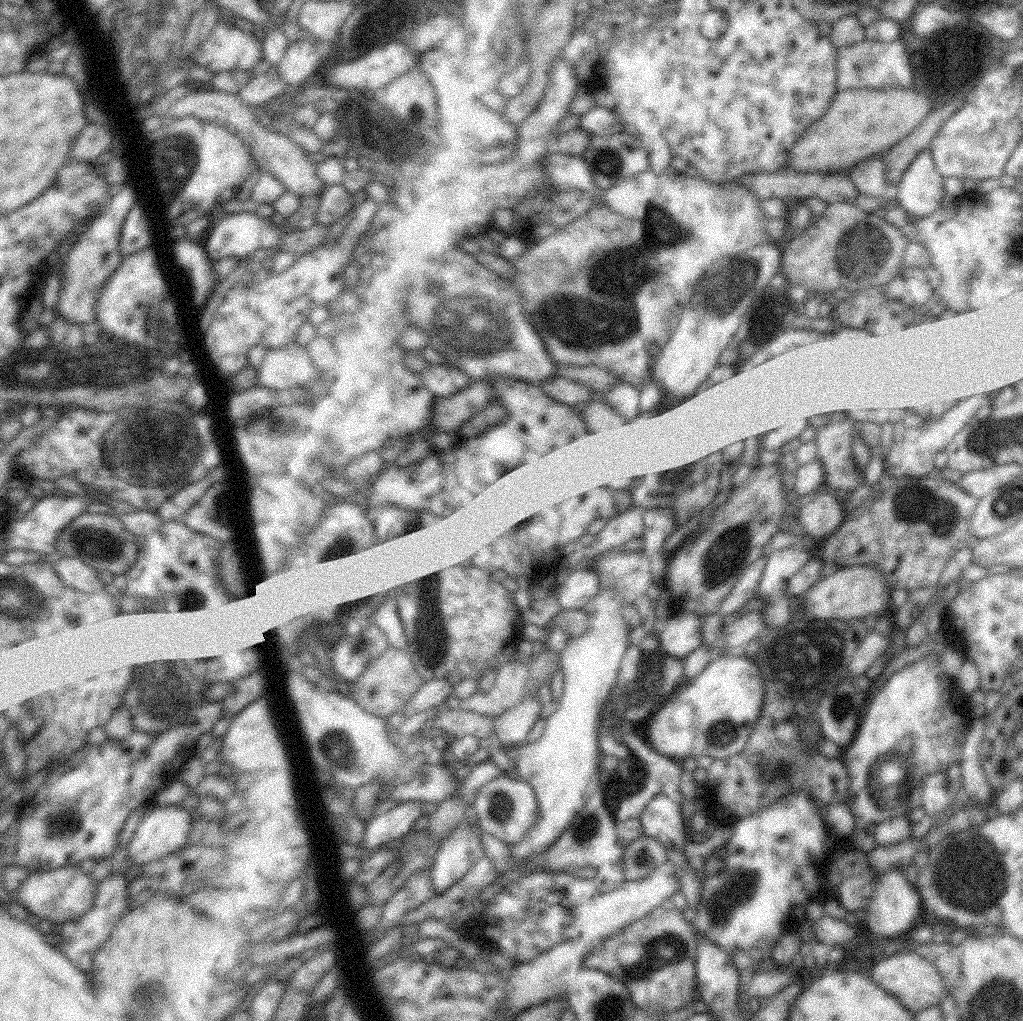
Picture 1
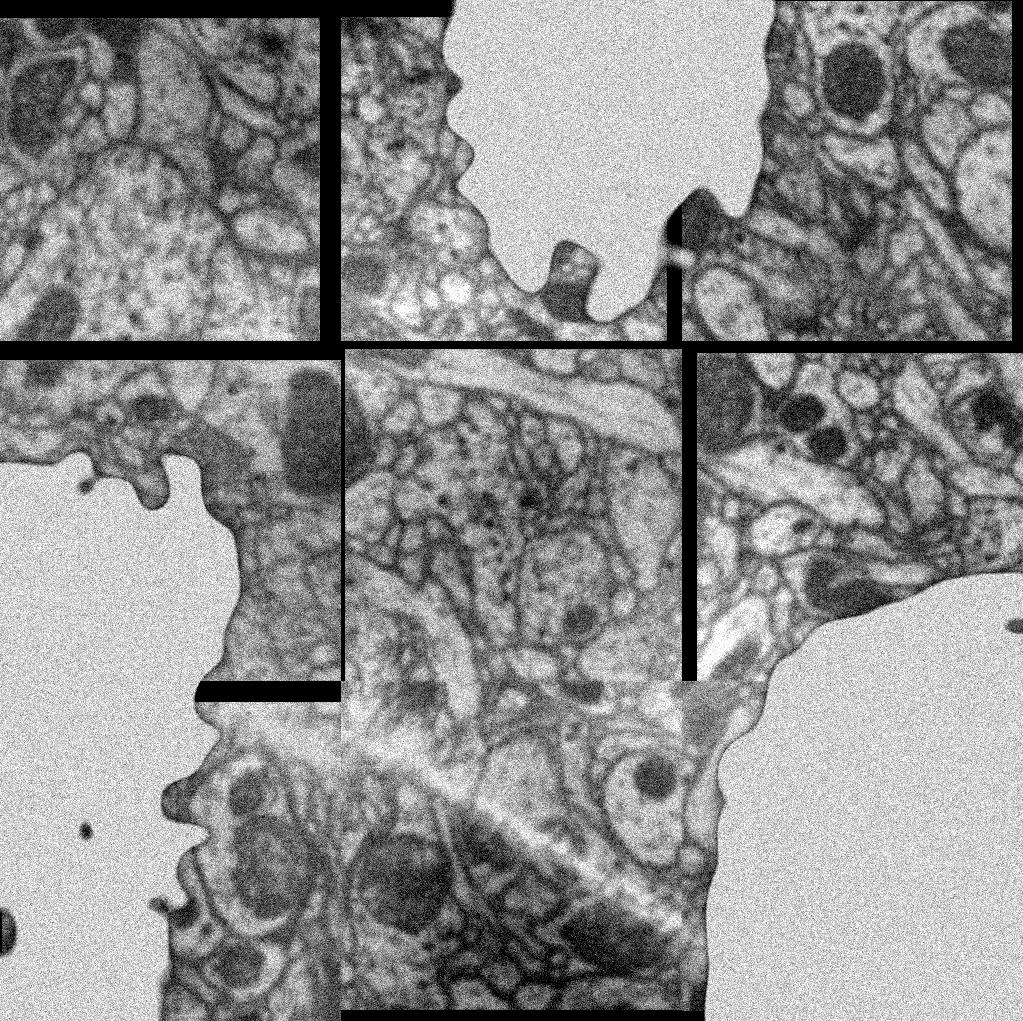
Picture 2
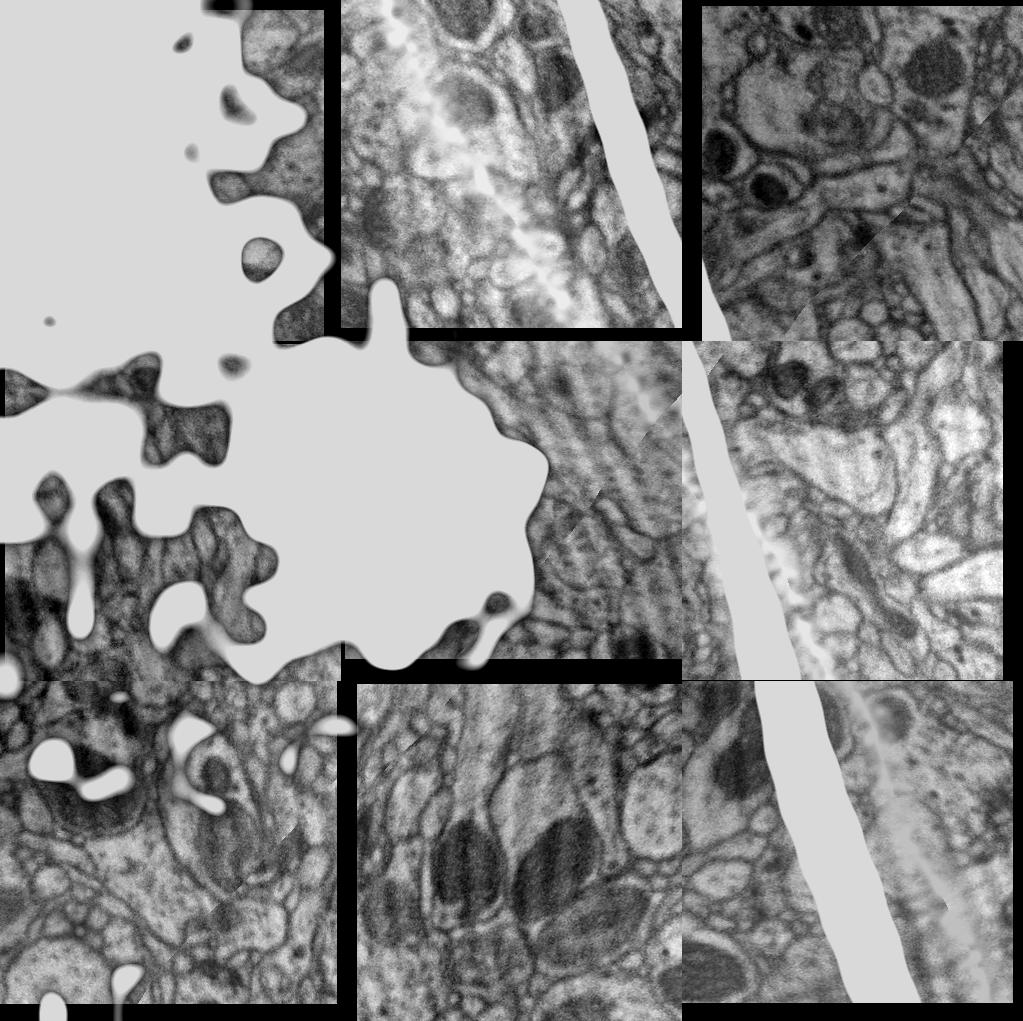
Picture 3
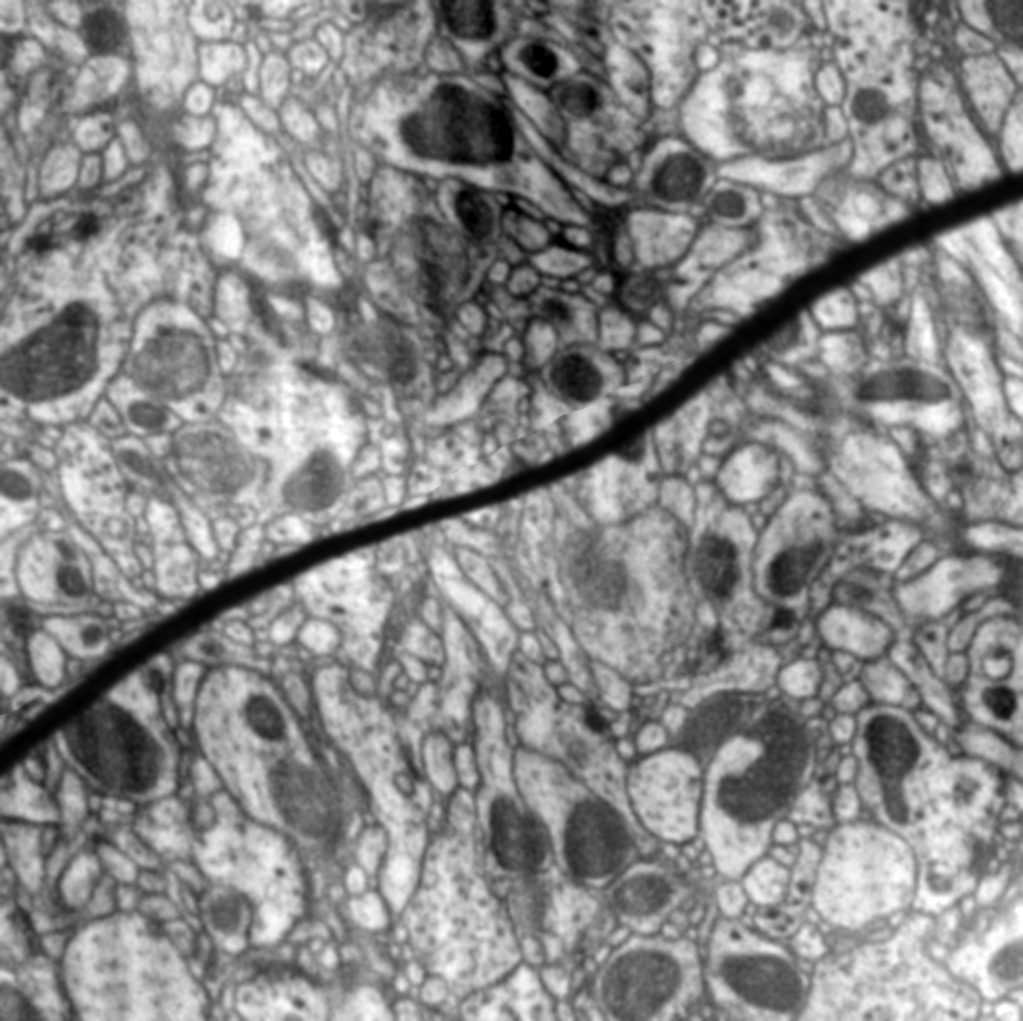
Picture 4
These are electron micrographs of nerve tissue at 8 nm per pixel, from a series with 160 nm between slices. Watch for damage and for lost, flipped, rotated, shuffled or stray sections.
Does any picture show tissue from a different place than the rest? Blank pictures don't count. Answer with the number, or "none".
none

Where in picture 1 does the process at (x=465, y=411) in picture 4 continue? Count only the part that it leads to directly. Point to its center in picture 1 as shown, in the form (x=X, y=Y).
(x=600, y=418)

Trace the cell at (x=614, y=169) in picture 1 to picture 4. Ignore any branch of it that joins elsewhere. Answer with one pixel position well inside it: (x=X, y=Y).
(x=143, y=416)

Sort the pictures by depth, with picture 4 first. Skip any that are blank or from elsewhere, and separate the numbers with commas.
4, 3, 2, 1

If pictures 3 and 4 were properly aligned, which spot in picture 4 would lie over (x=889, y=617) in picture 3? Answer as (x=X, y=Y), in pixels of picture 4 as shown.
(x=903, y=611)

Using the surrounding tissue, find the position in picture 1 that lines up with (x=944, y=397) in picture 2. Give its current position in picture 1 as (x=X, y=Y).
(x=674, y=907)

